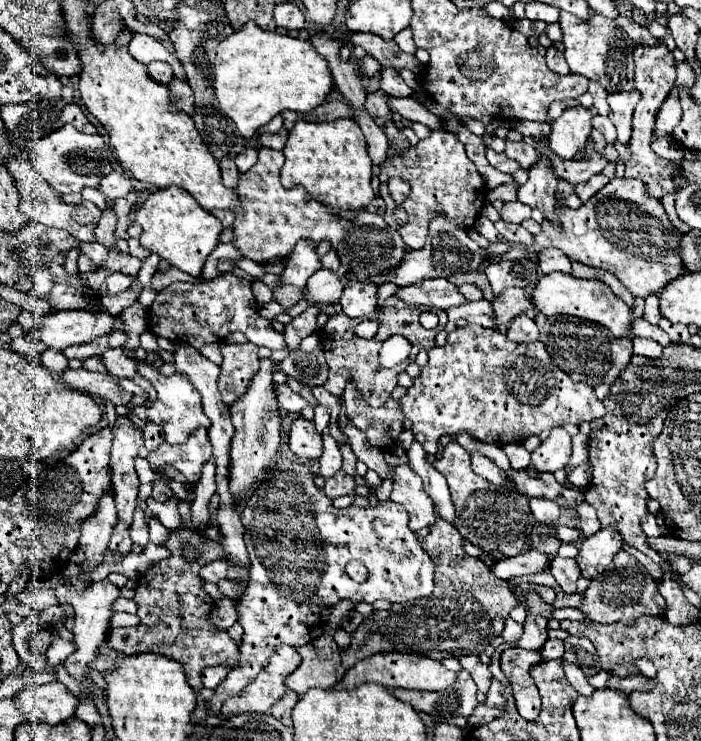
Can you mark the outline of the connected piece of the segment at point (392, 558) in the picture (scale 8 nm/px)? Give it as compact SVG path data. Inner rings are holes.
M282 460L276 468L262 474L252 496L242 506L242 524L244 538L250 558L250 582L244 596L238 600L238 622L244 628L242 646L240 646L240 662L234 670L228 672L220 688L214 690L210 700L210 710L214 716L220 716L220 708L224 700L236 696L244 686L248 686L260 670L270 662L274 648L280 644L288 646L304 646L310 642L310 628L318 622L324 624L328 620L330 608L350 598L352 602L368 602L372 604L378 598L388 602L410 602L422 596L432 594L432 574L434 566L430 564L428 554L422 550L418 538L408 528L408 514L400 504L386 502L378 506L358 508L334 508L332 500L316 488L314 476L308 466L302 466L294 460ZM350 560L360 560L368 568L368 580L358 584L346 574L346 564Z

